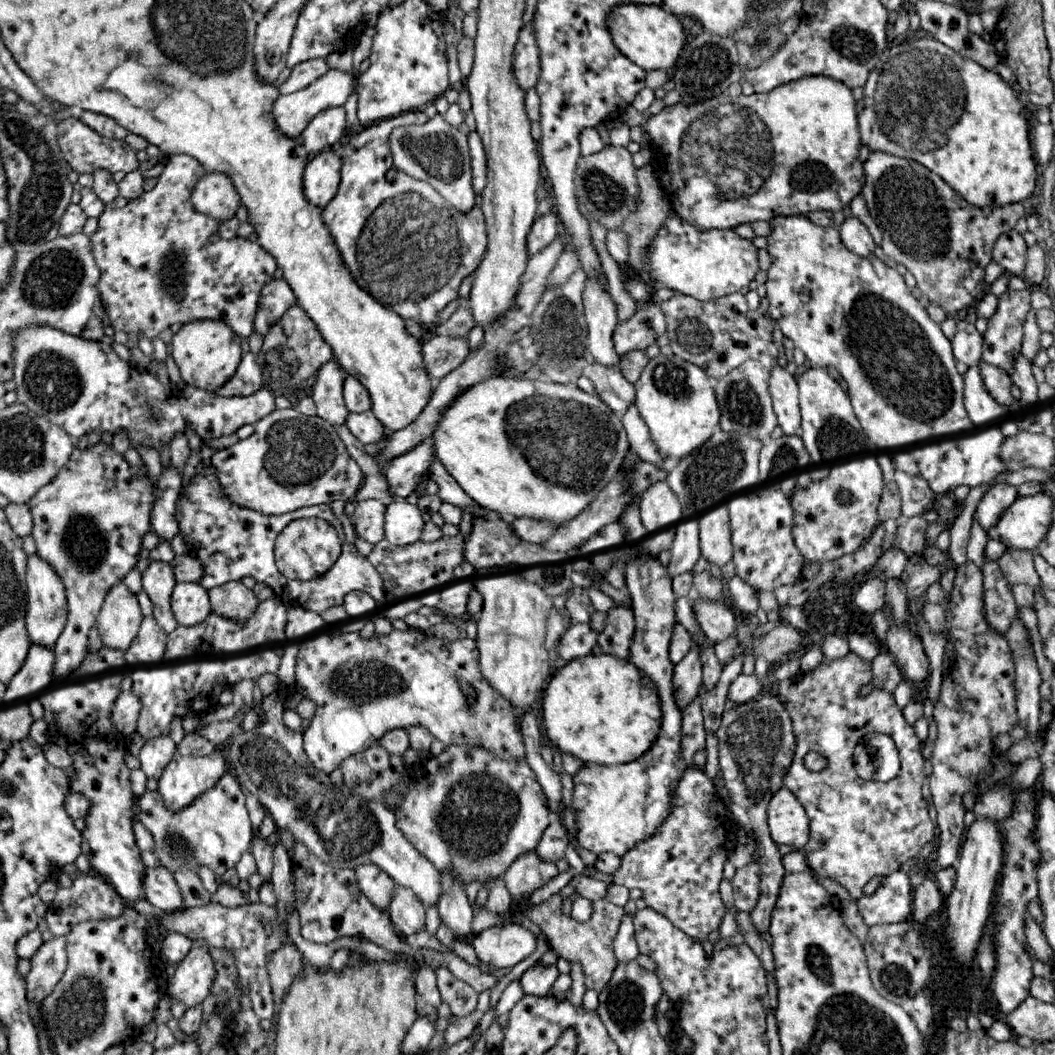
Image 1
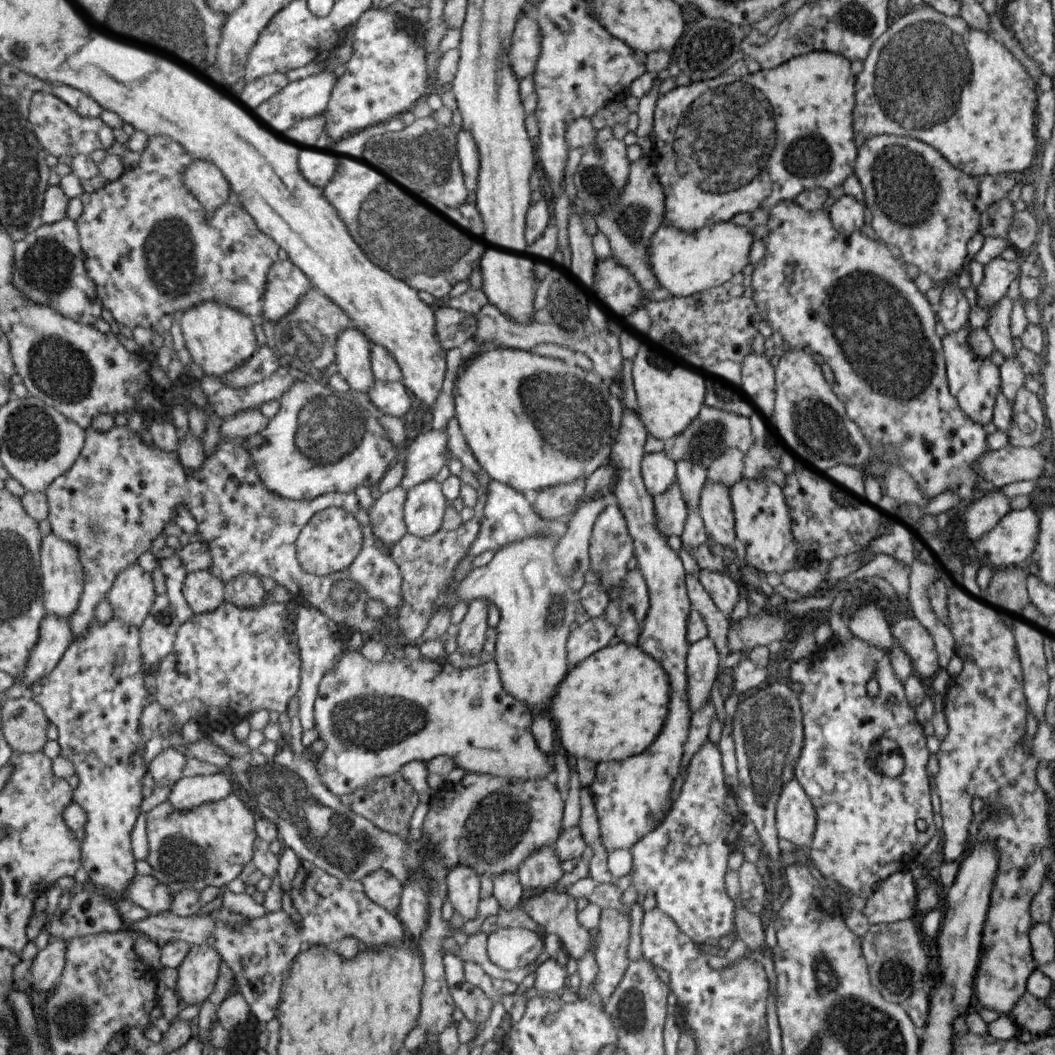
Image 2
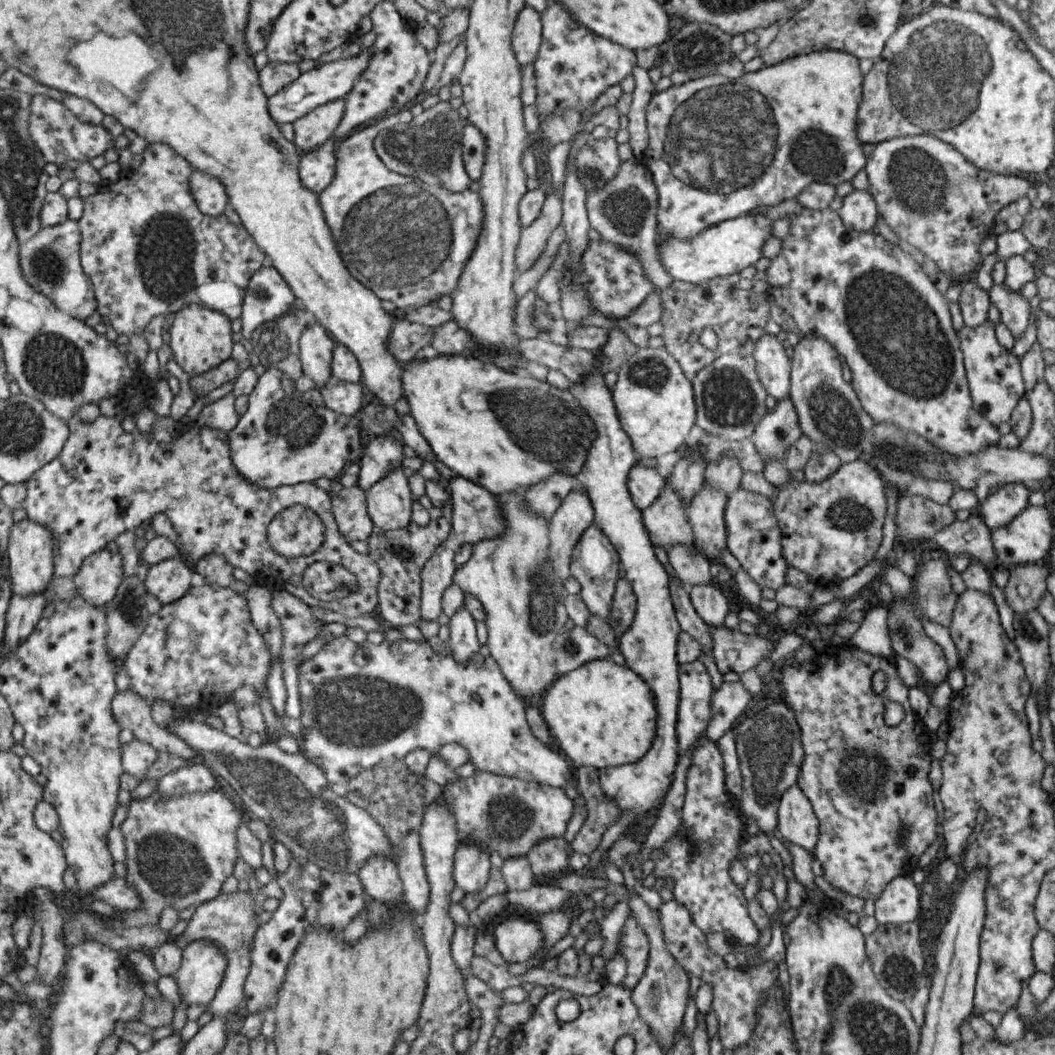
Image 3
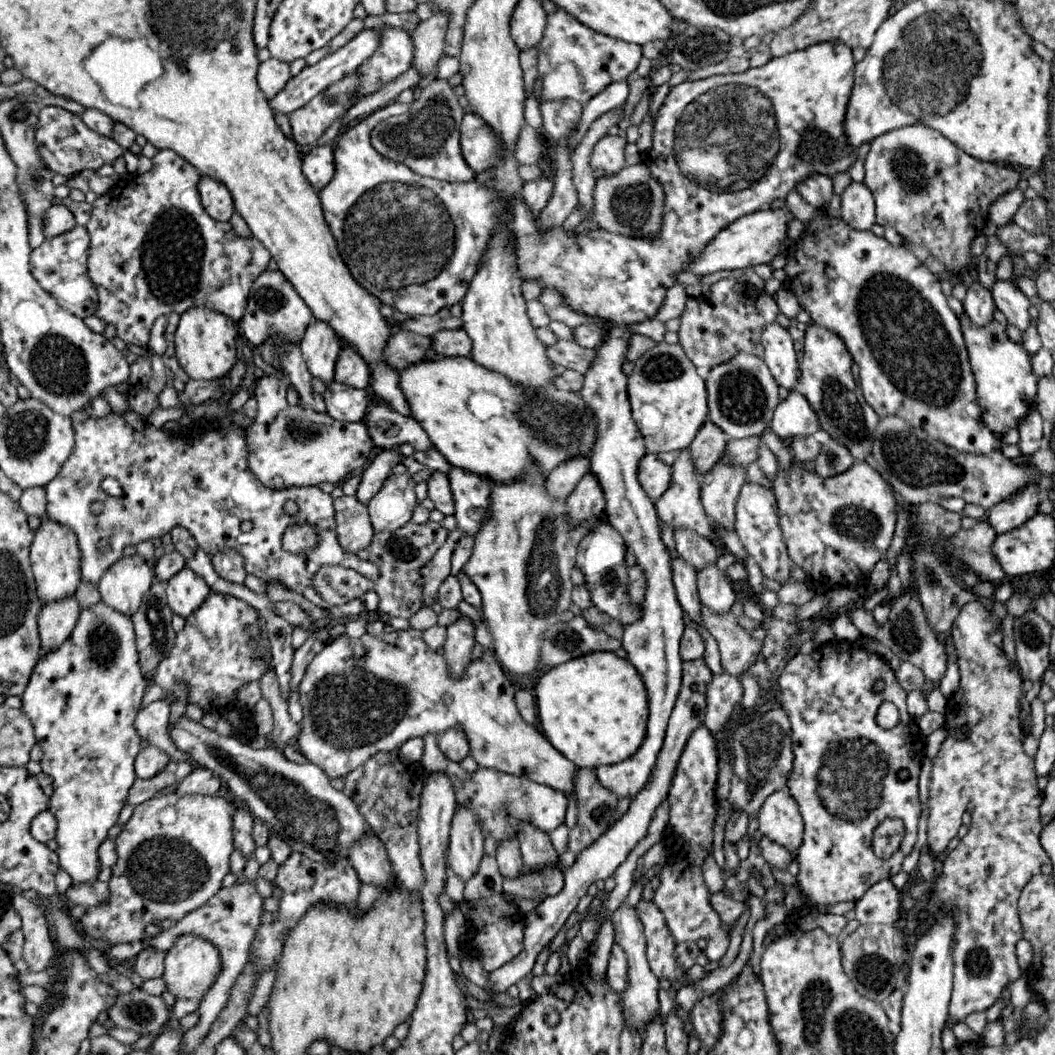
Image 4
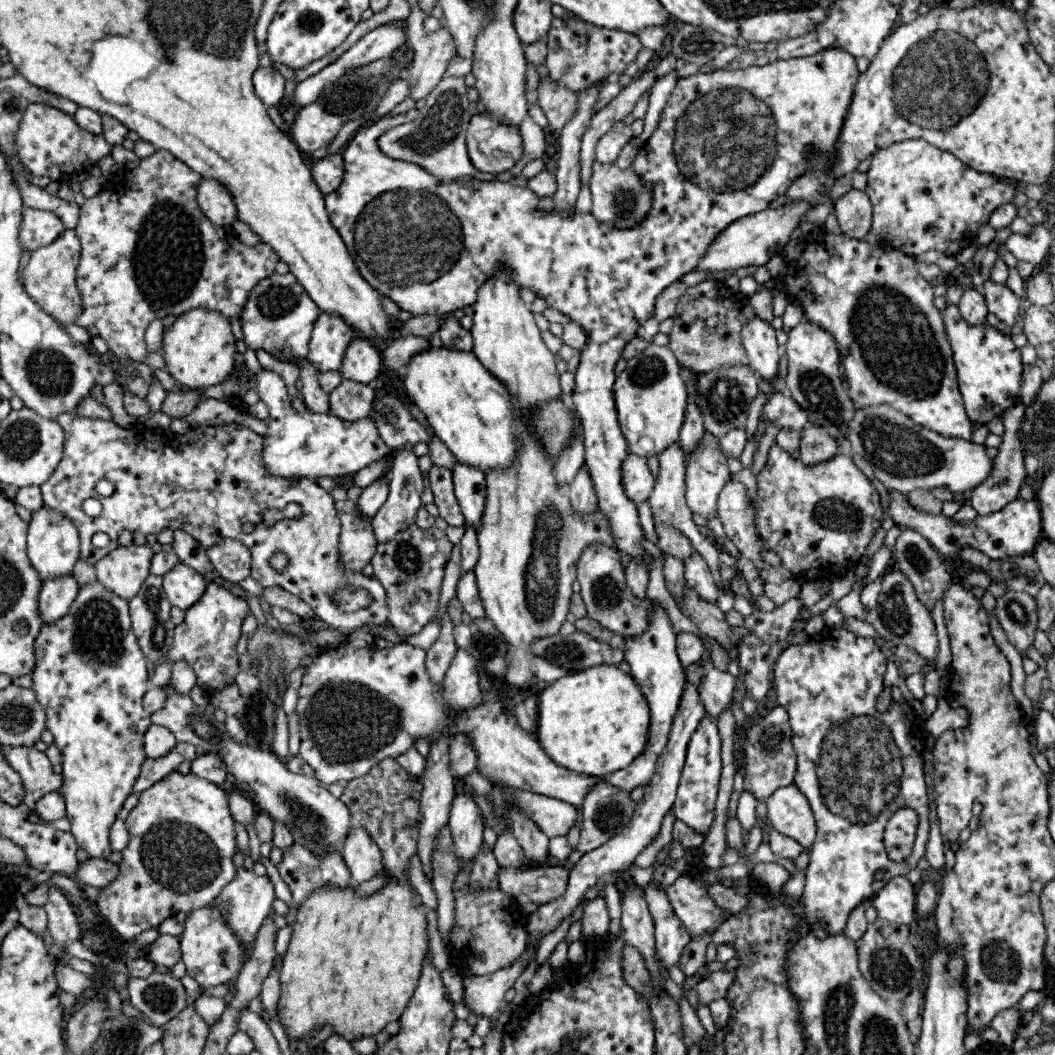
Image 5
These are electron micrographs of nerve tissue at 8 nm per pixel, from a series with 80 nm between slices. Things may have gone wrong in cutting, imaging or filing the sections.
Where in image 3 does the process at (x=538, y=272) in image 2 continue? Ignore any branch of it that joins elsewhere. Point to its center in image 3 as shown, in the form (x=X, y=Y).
(x=533, y=238)

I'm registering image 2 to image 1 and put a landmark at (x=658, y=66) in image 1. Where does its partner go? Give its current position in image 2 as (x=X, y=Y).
(x=662, y=50)

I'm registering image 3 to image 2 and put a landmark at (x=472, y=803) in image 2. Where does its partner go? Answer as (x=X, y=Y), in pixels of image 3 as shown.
(x=478, y=797)

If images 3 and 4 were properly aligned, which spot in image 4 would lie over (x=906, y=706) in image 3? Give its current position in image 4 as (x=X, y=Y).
(x=901, y=711)

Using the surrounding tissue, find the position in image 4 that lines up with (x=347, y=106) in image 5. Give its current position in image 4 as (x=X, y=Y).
(x=343, y=100)

